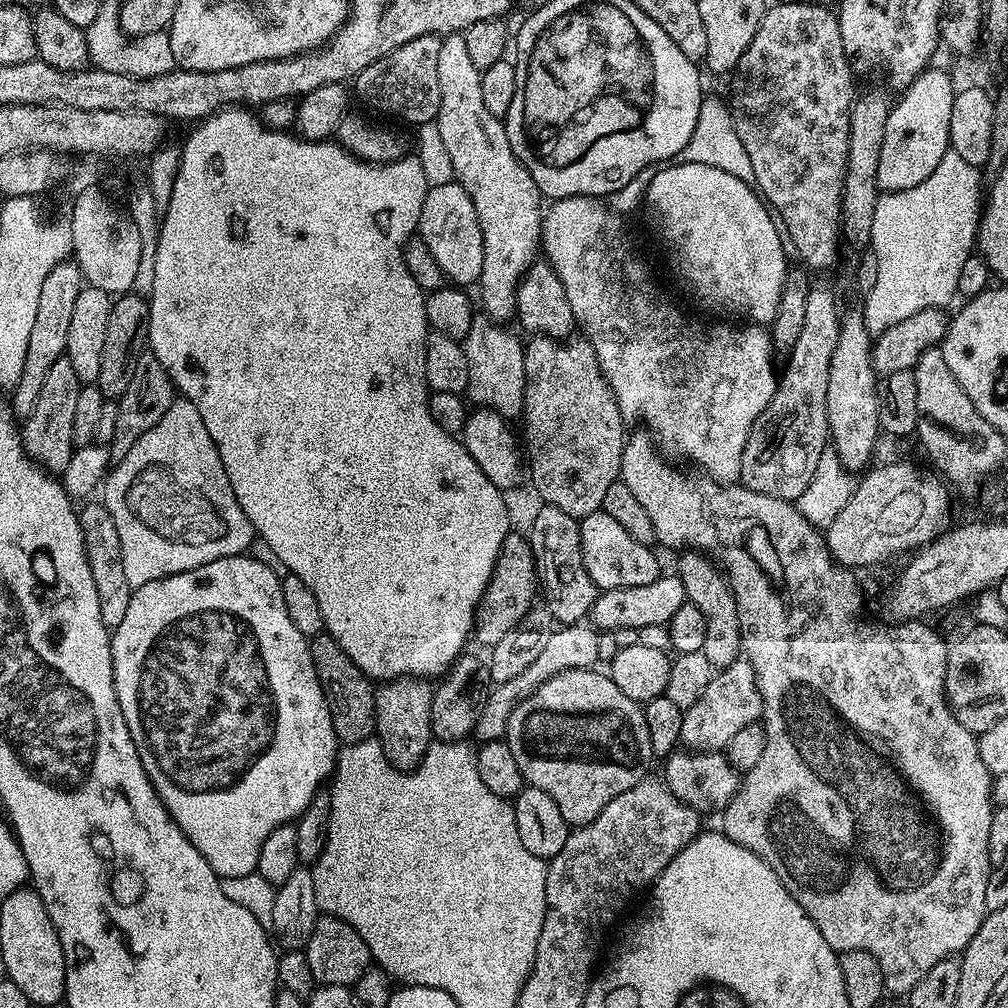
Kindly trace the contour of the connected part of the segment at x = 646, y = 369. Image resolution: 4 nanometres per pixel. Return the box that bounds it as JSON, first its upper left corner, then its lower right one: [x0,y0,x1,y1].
[542,196,778,484]

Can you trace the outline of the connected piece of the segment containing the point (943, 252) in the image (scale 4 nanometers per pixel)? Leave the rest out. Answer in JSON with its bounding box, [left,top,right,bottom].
[862,152,982,334]

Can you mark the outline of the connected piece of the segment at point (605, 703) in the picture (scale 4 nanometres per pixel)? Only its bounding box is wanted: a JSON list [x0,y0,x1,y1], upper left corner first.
[506,668,654,826]

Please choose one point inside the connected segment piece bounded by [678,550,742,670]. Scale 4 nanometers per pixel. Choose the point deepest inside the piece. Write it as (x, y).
(705, 585)

